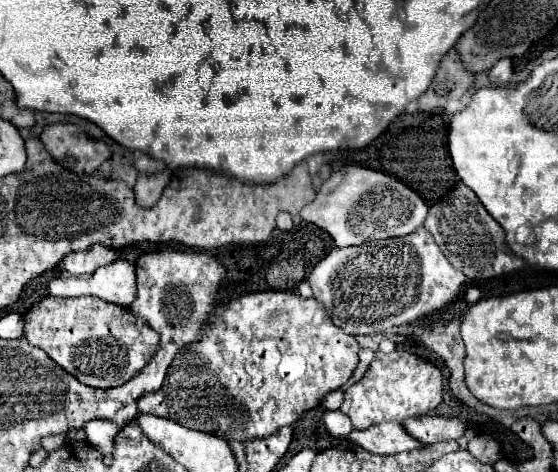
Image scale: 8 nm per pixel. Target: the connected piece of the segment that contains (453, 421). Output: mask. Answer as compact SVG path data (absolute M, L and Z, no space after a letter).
M422 416L422 418L408 418L404 428L410 436L424 444L436 444L438 440L458 440L464 436L468 426L458 418L444 418L444 416Z

